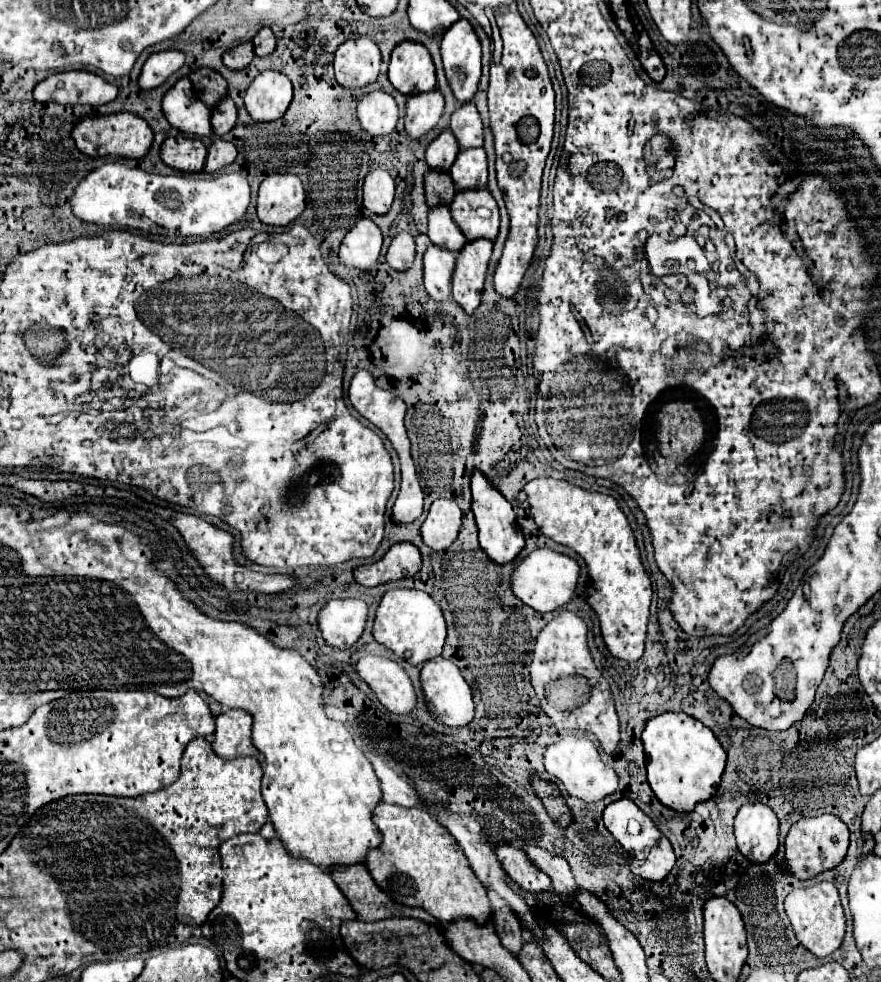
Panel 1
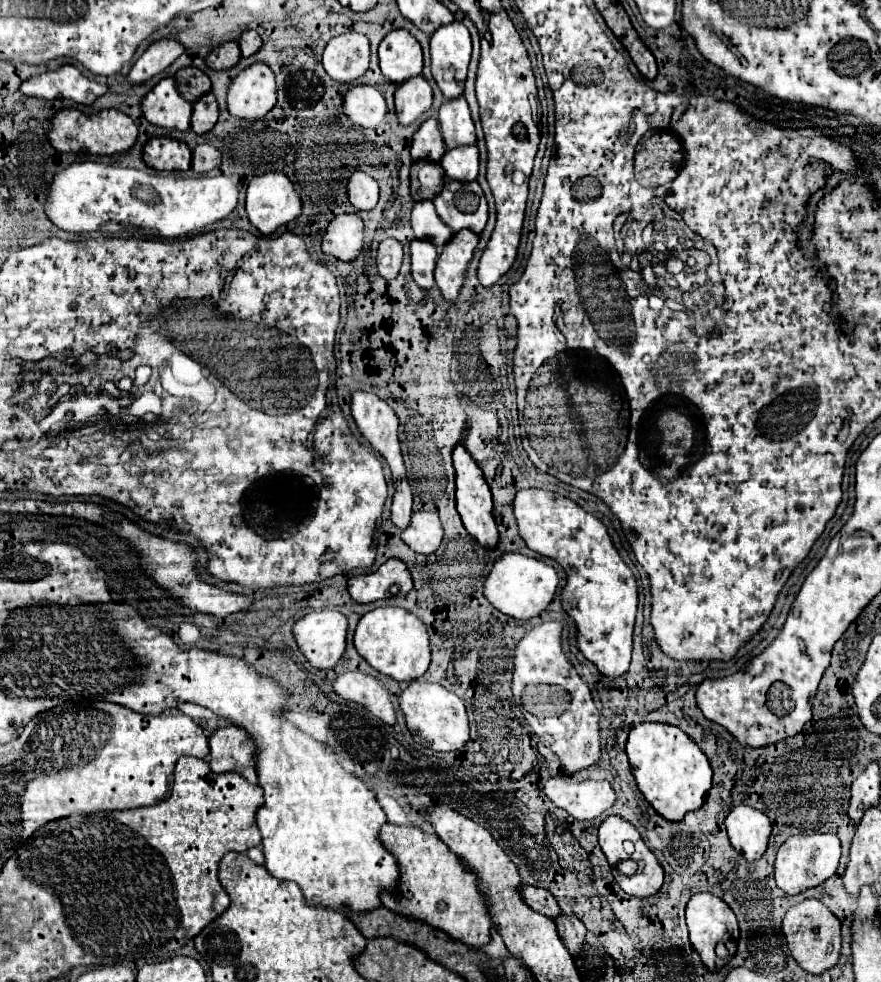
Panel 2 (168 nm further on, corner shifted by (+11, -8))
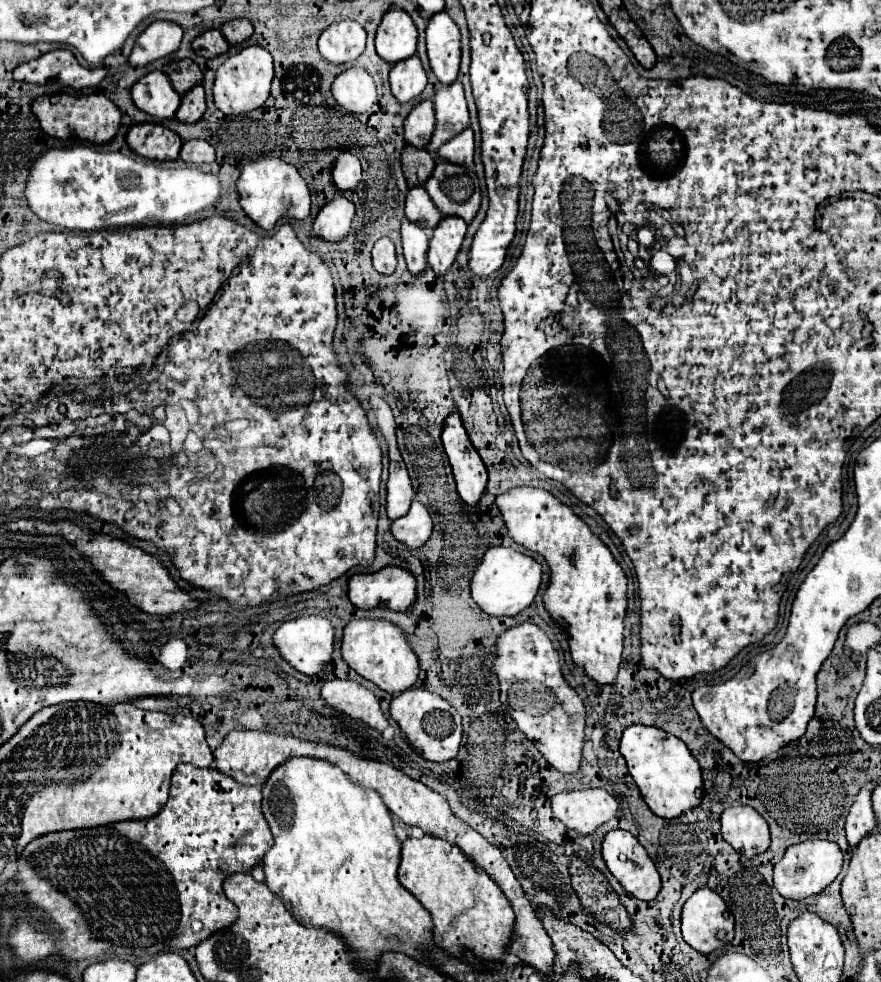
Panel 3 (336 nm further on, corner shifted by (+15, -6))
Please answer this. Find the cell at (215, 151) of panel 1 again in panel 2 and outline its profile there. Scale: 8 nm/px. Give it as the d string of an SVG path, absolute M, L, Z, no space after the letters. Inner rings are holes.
M202 144L192 150L192 170L196 174L210 172L216 166L220 166L220 152L214 146Z

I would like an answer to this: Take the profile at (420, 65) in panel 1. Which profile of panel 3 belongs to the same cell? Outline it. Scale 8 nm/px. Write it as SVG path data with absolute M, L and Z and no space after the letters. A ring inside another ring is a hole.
M390 8L384 14L376 32L376 52L390 64L416 54L416 26L402 8Z

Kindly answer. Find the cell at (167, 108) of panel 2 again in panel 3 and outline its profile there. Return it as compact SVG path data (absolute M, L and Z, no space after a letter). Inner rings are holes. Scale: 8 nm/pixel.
M160 70L150 72L132 86L132 100L138 110L156 118L174 118L180 108L180 96L168 76Z

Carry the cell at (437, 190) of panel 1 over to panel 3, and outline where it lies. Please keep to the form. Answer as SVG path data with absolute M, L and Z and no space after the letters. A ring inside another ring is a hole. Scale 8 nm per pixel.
M406 146L402 150L402 170L410 188L422 186L432 176L434 168L436 168L436 160L428 150L412 148L412 146Z

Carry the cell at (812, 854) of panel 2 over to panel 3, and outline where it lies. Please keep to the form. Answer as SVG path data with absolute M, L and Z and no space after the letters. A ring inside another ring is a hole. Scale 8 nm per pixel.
M806 840L790 846L782 856L782 860L774 866L774 888L784 898L804 900L808 896L820 894L840 874L840 868L842 868L842 852L836 842Z

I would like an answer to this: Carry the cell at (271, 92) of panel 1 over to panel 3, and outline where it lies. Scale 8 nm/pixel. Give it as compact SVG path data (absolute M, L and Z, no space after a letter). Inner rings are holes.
M248 46L242 52L230 56L216 72L214 102L224 114L244 114L260 108L270 96L270 82L274 78L272 56L260 46Z

